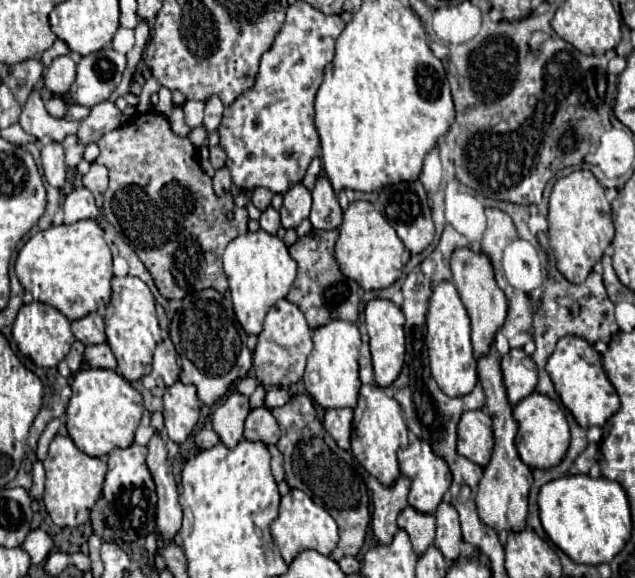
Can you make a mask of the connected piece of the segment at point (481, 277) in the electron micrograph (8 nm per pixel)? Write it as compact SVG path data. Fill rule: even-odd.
M469 248L455 250L453 258L451 258L451 270L453 270L453 284L459 290L461 302L467 308L467 314L469 314L469 320L471 320L473 356L475 356L475 360L479 360L481 356L485 356L489 352L497 330L505 322L507 298L505 298L503 290L497 286L497 282L493 278L491 262L489 262L489 258L485 254L475 254Z

